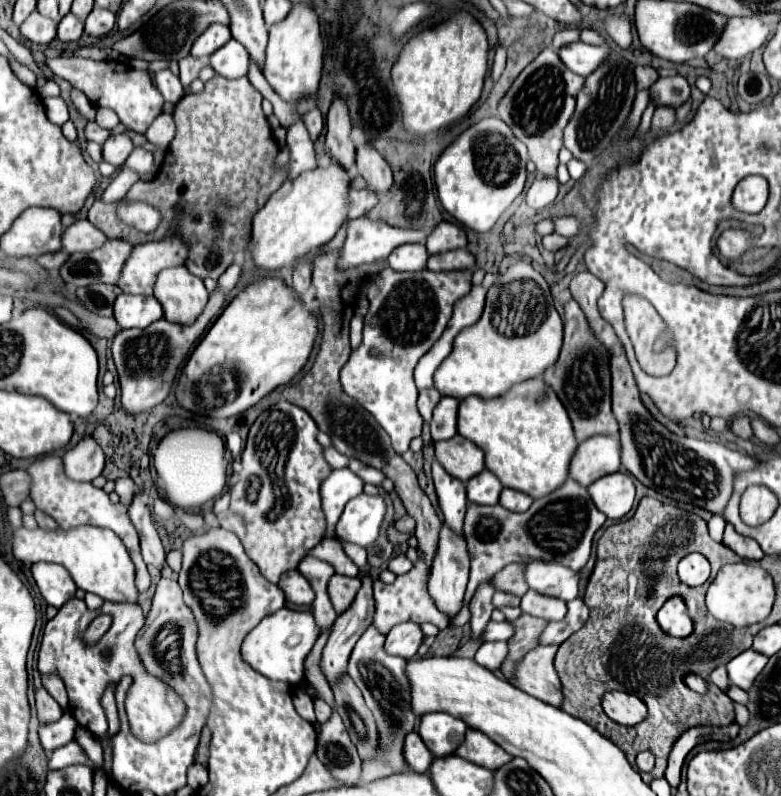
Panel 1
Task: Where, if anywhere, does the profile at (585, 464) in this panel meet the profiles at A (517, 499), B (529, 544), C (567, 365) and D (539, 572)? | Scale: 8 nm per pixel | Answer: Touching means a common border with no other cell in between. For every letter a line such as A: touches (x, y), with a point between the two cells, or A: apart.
A: apart
B: touches (578, 482)
C: touches (599, 434)
D: apart

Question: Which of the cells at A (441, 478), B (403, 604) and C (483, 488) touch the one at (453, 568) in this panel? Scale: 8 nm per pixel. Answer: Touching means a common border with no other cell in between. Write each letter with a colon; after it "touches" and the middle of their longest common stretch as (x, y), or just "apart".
A: touches (452, 528)
B: touches (434, 600)
C: apart

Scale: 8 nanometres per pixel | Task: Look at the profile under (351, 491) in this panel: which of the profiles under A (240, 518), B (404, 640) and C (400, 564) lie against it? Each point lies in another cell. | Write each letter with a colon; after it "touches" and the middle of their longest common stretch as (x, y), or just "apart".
A: touches (321, 504)
B: apart
C: apart

